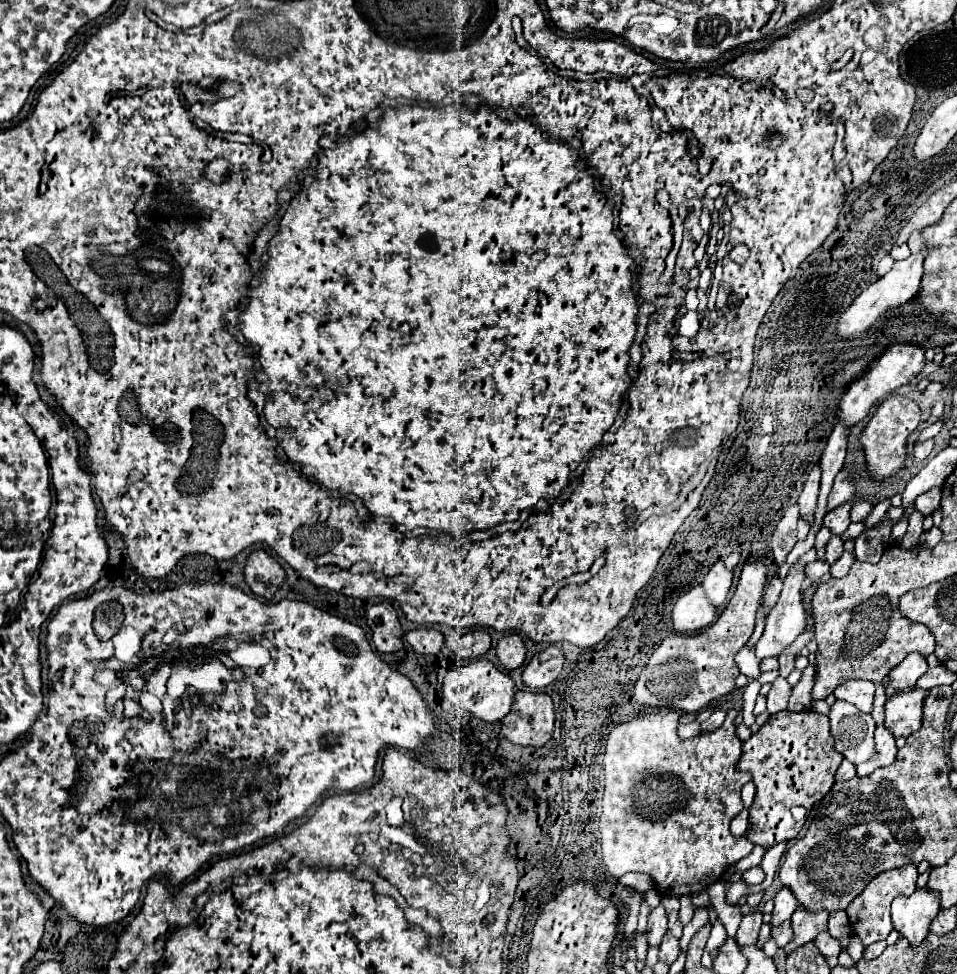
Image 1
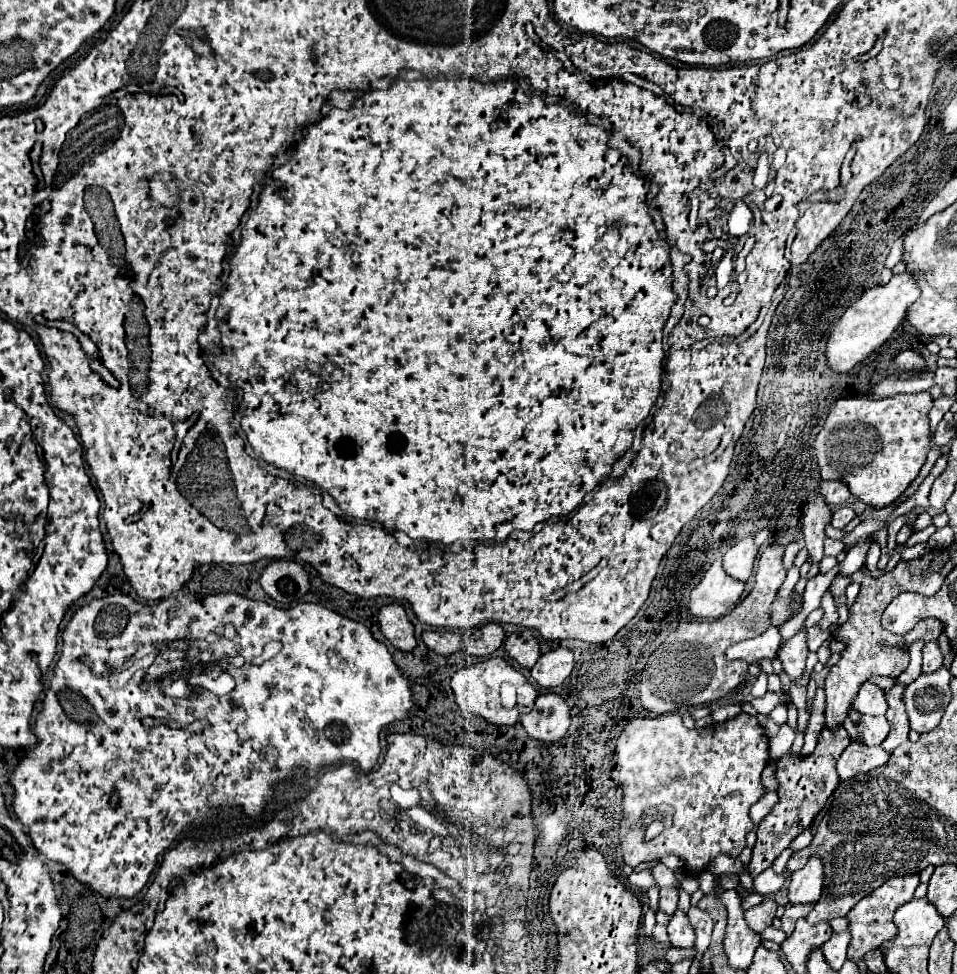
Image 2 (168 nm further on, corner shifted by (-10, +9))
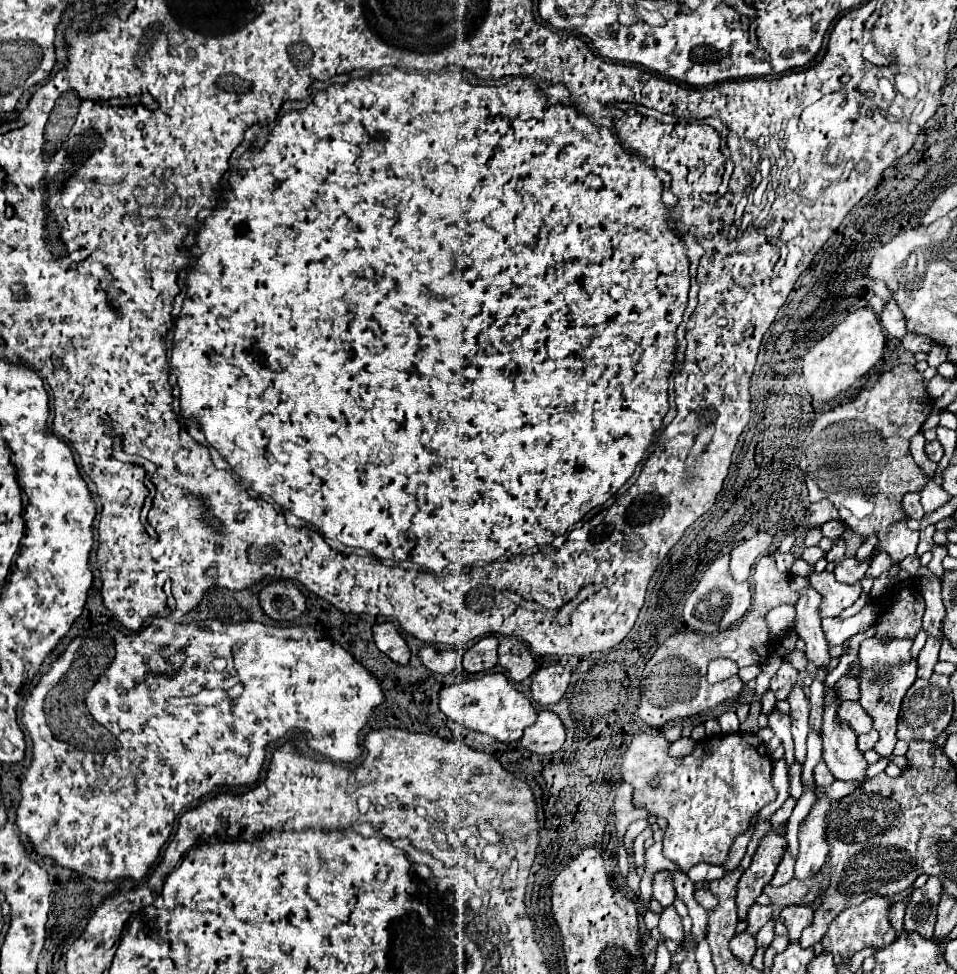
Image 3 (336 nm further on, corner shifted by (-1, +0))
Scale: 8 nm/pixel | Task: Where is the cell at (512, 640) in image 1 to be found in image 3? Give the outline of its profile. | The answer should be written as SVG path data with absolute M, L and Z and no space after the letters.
M503 637L499 643L499 665L511 675L515 683L523 681L535 671L535 659L521 639Z

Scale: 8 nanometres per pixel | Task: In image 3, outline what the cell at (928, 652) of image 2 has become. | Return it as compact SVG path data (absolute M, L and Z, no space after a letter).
M935 637L927 639L925 647L921 649L921 653L917 657L917 663L919 663L917 677L919 679L929 679L931 677L933 665L937 663L937 657L939 657L939 647L941 647L941 639L935 639Z

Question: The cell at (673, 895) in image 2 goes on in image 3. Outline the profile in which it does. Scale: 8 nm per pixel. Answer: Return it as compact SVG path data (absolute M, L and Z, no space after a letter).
M657 873L653 879L653 897L661 903L661 907L669 907L675 899L673 881L667 873Z

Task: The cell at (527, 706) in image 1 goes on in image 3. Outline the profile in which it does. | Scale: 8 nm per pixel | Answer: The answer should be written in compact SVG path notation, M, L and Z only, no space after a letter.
M539 711L535 725L527 727L521 745L537 755L551 755L561 749L565 741L565 727L553 711Z

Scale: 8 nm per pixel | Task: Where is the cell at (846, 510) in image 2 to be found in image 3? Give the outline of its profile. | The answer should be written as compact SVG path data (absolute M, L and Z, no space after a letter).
M839 519L827 521L825 525L821 525L821 531L823 531L825 537L829 537L829 539L837 539L837 537L841 537L841 533L843 533L843 523L841 523Z

